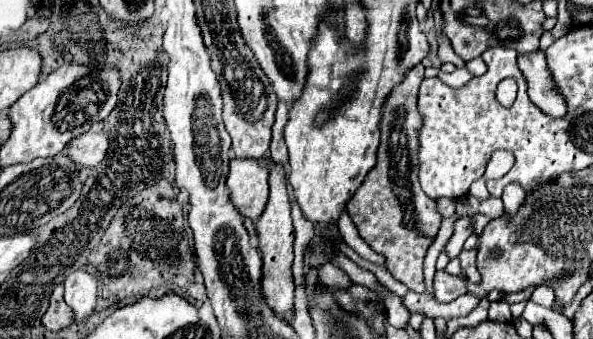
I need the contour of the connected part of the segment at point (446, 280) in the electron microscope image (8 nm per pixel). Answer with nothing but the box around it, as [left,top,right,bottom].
[434,271,466,303]

